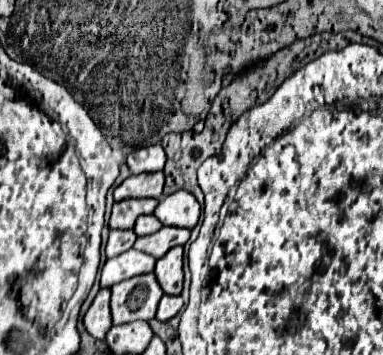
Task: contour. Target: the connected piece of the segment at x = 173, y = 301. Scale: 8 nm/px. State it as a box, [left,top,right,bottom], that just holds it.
[156,296,182,320]

